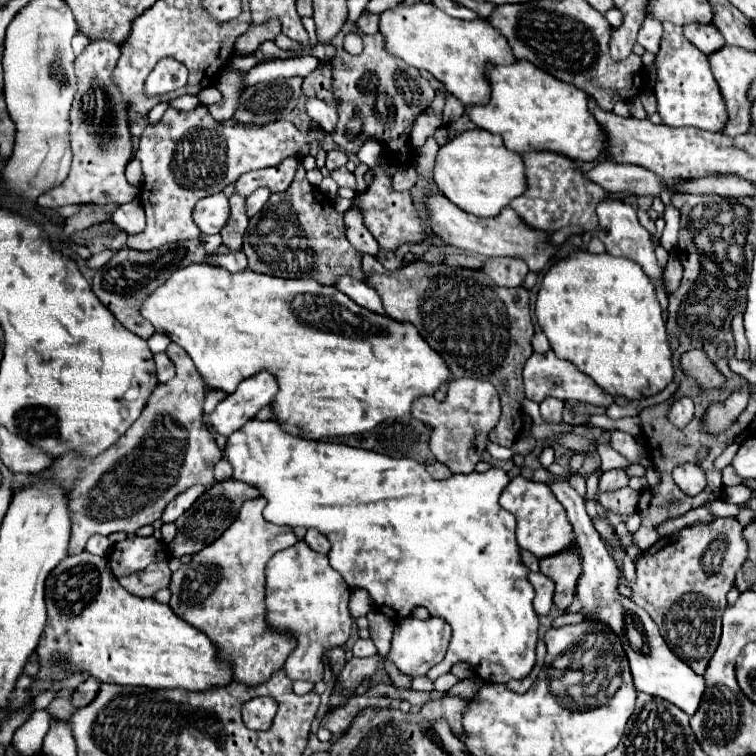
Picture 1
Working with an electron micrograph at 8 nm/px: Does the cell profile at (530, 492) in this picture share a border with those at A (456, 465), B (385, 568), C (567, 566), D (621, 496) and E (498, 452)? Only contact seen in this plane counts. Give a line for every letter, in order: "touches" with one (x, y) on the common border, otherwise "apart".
A: apart
B: touches (510, 513)
C: touches (561, 552)
D: apart
E: apart

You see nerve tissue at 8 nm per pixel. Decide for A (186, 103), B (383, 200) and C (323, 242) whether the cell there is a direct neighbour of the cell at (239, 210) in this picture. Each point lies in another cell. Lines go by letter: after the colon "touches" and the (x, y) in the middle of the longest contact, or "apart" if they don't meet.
A: apart
B: apart
C: touches (245, 233)

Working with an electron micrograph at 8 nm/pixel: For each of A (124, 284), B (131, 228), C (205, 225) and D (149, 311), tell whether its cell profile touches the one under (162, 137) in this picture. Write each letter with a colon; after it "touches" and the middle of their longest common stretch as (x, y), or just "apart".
A: touches (163, 245)
B: touches (144, 219)
C: touches (193, 209)
D: apart

